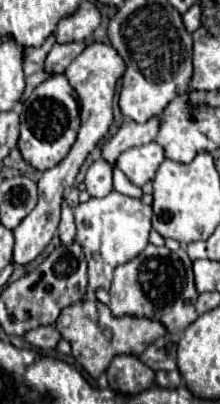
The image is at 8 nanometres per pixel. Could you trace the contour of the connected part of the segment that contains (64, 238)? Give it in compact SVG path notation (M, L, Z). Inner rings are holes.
M63 202L61 212L61 224L59 224L59 240L61 246L69 246L75 240L75 222L73 222L73 210Z

